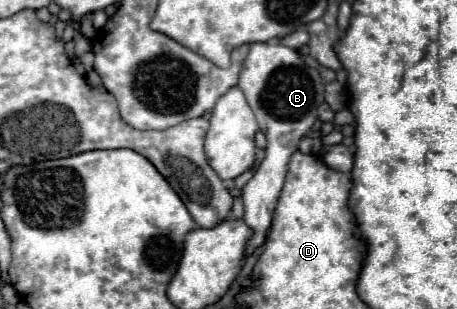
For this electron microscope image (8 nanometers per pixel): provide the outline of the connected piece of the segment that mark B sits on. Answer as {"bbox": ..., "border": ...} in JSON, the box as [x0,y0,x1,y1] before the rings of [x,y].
{"bbox":[238,42,324,258],"border":[[[256,42],[250,44],[250,54],[242,64],[238,88],[244,92],[250,108],[256,114],[260,130],[268,138],[262,164],[258,166],[252,180],[248,180],[248,184],[242,188],[242,202],[246,210],[244,222],[252,230],[252,238],[246,248],[246,258],[250,258],[254,250],[264,244],[266,232],[272,224],[274,208],[286,178],[286,164],[298,150],[302,136],[310,132],[314,120],[318,118],[318,106],[324,102],[324,84],[320,74],[306,66],[296,50],[282,44]]]}

